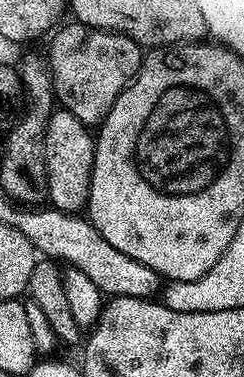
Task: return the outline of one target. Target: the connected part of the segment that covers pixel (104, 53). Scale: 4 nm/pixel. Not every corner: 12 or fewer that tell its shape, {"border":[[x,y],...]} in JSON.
{"border":[[76,21],[50,39],[58,105],[95,128],[145,50]]}

